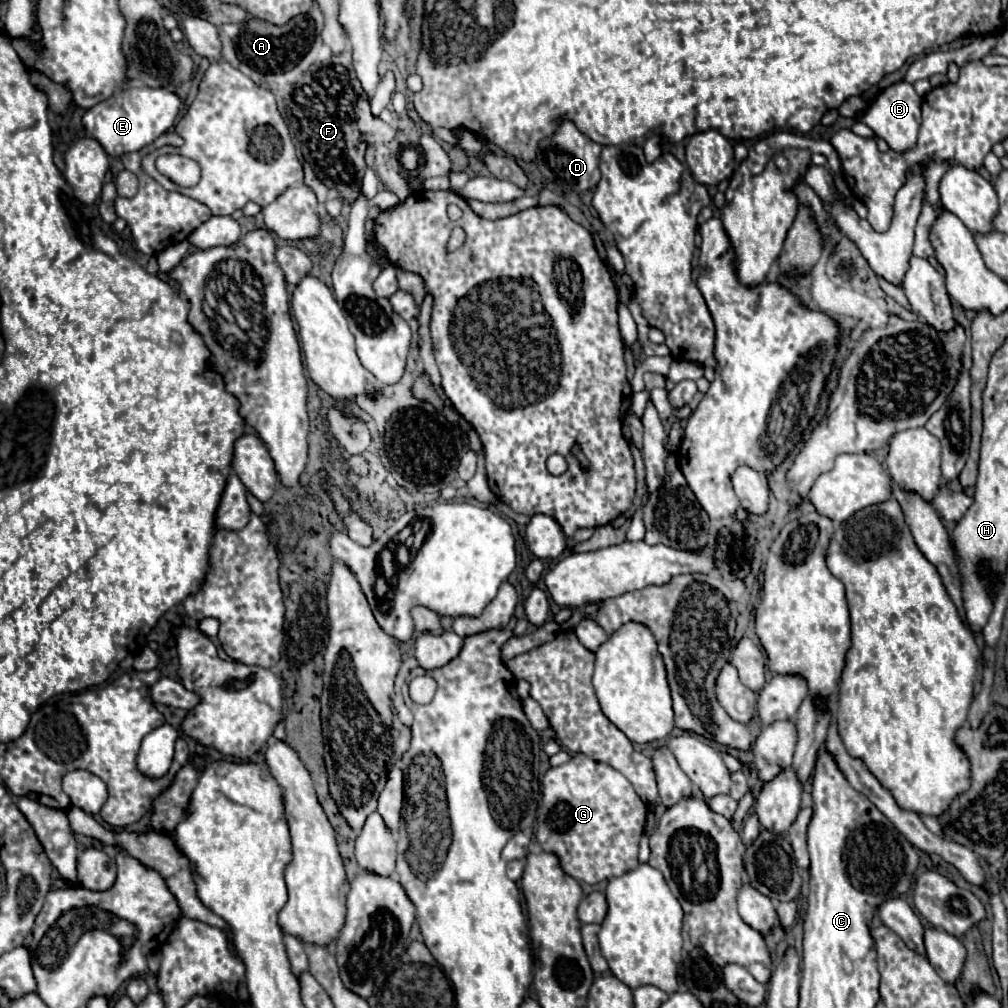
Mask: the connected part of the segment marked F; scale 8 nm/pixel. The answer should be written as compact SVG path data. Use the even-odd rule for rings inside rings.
M349 51L339 57L331 57L327 65L311 65L291 93L291 113L299 121L297 139L301 141L303 159L311 165L323 185L339 191L339 199L345 205L353 205L353 201L357 201L361 193L361 181L367 171L367 141L357 127L355 103L359 95L351 83L349 69L345 65L351 65Z

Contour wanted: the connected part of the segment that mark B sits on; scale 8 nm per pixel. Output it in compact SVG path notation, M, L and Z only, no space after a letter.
M899 81L899 83L893 83L891 87L887 87L869 105L869 109L857 117L857 121L871 127L873 133L877 137L885 139L893 151L905 151L905 149L915 147L915 141L917 141L917 131L919 131L919 125L921 125L921 101L923 99L915 93L911 83Z

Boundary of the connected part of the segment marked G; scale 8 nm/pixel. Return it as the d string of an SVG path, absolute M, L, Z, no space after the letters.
M581 753L565 765L551 767L543 777L543 795L535 819L535 839L543 851L555 853L561 859L561 867L567 875L585 883L599 883L609 877L623 875L639 865L639 839L647 821L647 805L637 797L631 783L613 767L601 765Z

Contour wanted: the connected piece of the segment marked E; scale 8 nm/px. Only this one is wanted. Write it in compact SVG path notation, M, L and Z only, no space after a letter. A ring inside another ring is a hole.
M129 87L101 101L99 105L91 107L83 115L83 125L87 133L95 137L111 157L121 157L123 153L139 151L151 145L157 137L161 137L167 129L171 129L179 115L179 107L181 107L181 97L167 87L163 89Z

